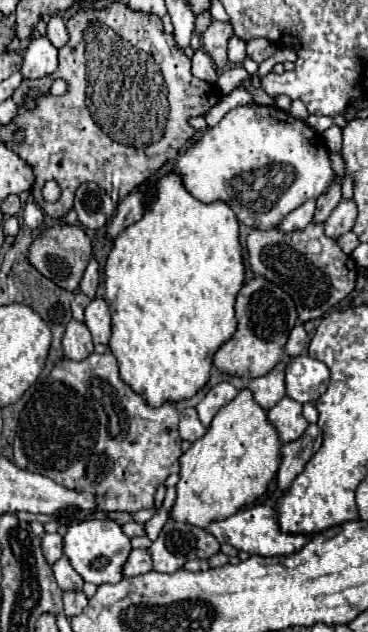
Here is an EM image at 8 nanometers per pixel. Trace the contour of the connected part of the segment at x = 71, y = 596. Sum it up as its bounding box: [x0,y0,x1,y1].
[63,592,87,616]

